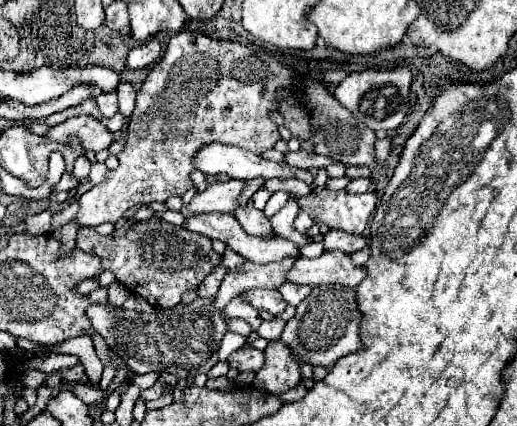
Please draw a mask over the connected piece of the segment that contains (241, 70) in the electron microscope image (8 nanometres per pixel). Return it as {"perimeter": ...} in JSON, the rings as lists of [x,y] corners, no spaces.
{"perimeter":[[[183,30],[183,32],[175,34],[175,36],[171,38],[171,42],[167,44],[167,50],[165,50],[165,54],[163,54],[163,60],[161,60],[159,64],[153,66],[153,70],[149,72],[145,84],[141,86],[141,90],[139,90],[139,94],[137,94],[137,104],[135,104],[135,110],[133,110],[133,114],[131,114],[131,118],[129,118],[129,126],[127,126],[127,144],[125,144],[125,150],[117,156],[117,158],[119,158],[119,168],[113,170],[113,172],[107,172],[107,178],[105,178],[101,184],[93,186],[89,192],[85,192],[85,194],[79,198],[79,212],[77,212],[77,216],[75,216],[75,222],[77,222],[79,226],[99,226],[99,224],[103,224],[103,222],[115,224],[129,208],[137,206],[139,202],[141,202],[141,204],[151,204],[151,202],[165,202],[169,196],[183,196],[183,194],[191,188],[191,178],[189,178],[189,176],[191,176],[191,170],[193,170],[193,168],[191,168],[193,156],[197,154],[199,148],[203,148],[203,146],[209,144],[209,142],[221,142],[221,144],[239,146],[239,148],[251,150],[251,152],[255,152],[255,154],[263,154],[265,150],[271,150],[273,144],[281,138],[279,132],[277,132],[277,124],[269,118],[269,112],[271,112],[271,110],[277,110],[277,96],[275,96],[275,92],[277,92],[281,86],[293,84],[295,74],[299,74],[299,72],[291,70],[289,66],[283,66],[281,62],[277,62],[275,58],[271,58],[271,56],[269,56],[267,52],[263,52],[263,50],[255,52],[253,48],[249,50],[247,46],[241,46],[241,44],[237,44],[237,42],[215,40],[215,38],[209,38],[209,36],[203,36],[203,34],[199,34],[199,32],[191,32],[191,30]]]}

